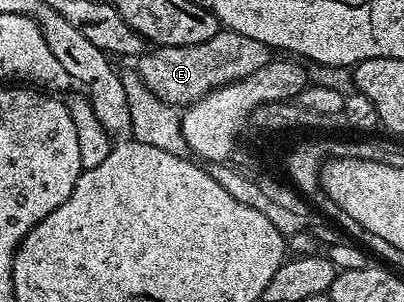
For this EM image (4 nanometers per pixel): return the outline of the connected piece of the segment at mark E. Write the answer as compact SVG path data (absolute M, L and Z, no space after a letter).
M221 28L210 40L202 40L202 44L186 44L185 46L158 46L145 49L139 58L135 59L134 69L136 75L143 80L146 88L158 100L177 108L187 108L193 102L204 97L218 86L228 85L230 82L240 81L258 68L265 67L266 63L274 58L272 47L262 44L262 40L250 40L250 36L242 36L242 32L234 32Z

